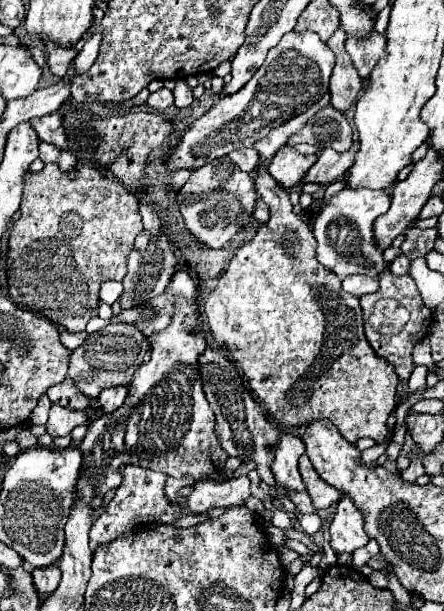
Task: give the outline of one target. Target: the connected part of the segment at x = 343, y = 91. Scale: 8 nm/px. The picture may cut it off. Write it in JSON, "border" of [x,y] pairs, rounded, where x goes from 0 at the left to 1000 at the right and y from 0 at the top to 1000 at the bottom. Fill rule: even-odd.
{"border":[[[757,47],[748,64],[739,64],[739,70],[734,70],[757,87],[757,110],[743,126],[748,175],[757,175],[770,185],[779,185],[802,169],[802,162],[815,149],[815,129],[811,129],[802,110],[793,110],[793,97],[784,90],[784,83],[775,83],[775,67],[779,67],[775,51]]]}

